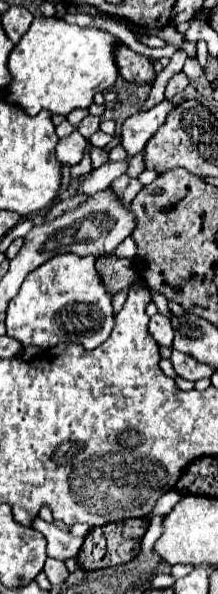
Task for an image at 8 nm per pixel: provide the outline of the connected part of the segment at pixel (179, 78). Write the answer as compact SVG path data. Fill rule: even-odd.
M176 73L170 81L168 81L168 85L166 85L166 99L172 99L174 95L178 95L180 91L184 91L184 87L188 85L188 79L186 79L186 75L184 73Z

